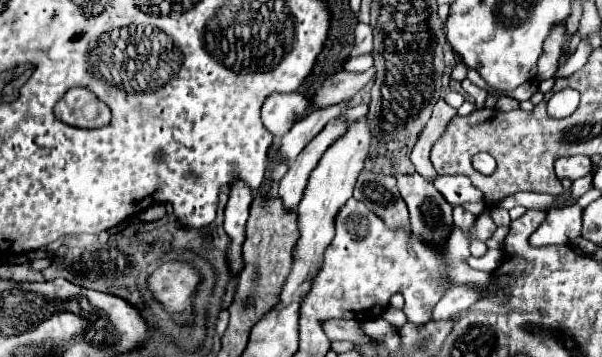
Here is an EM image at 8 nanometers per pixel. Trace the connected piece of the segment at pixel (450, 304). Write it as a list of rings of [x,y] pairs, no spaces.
[[[469,284],[453,286],[451,290],[447,290],[447,294],[433,308],[433,320],[449,320],[453,314],[475,304],[481,296],[483,296],[481,290],[477,290]]]

